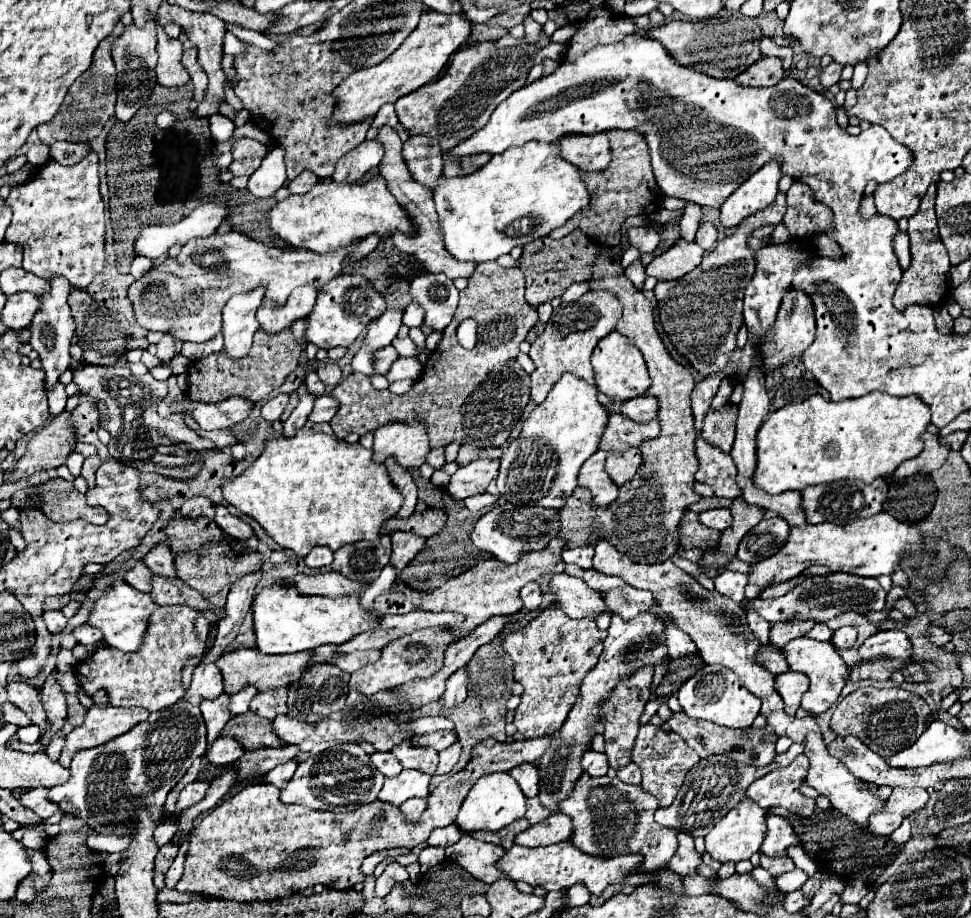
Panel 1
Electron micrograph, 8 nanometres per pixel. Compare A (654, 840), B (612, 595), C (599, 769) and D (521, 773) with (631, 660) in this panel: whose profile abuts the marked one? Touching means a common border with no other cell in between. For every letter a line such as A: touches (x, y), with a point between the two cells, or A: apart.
A: touches (570, 793)
B: touches (632, 617)
C: touches (582, 757)
D: touches (538, 778)

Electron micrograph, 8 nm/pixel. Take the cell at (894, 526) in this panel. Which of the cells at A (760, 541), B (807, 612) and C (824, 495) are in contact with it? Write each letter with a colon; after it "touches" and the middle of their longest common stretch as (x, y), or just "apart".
A: touches (778, 549)
B: touches (855, 574)
C: touches (844, 523)

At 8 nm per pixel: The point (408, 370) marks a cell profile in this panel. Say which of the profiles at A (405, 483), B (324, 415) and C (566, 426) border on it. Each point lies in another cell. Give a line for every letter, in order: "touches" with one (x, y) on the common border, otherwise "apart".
A: apart
B: apart
C: apart

